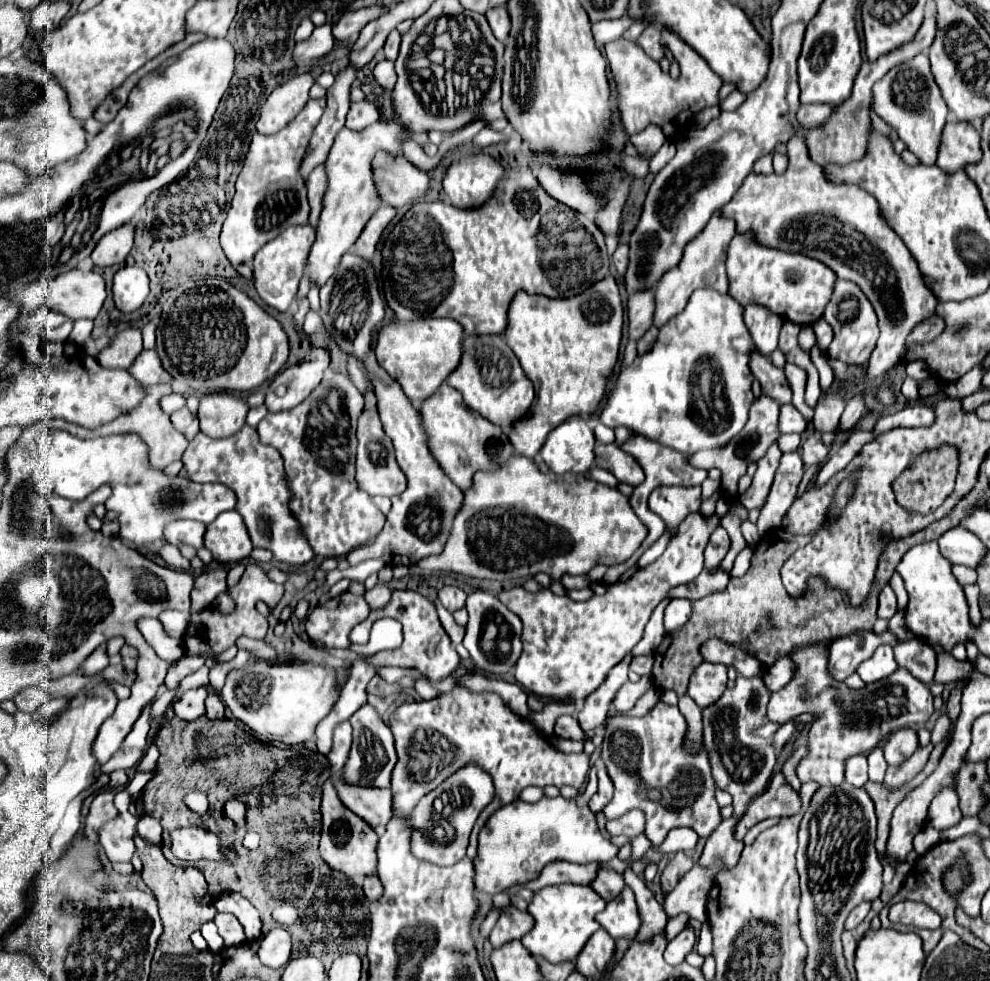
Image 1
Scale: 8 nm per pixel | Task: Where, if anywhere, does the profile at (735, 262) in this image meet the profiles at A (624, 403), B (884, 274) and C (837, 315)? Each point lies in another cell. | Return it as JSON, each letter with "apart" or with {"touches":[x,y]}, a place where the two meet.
{"A":{"touches":[735,299]},"B":{"touches":[790,251]},"C":{"touches":[829,297]}}

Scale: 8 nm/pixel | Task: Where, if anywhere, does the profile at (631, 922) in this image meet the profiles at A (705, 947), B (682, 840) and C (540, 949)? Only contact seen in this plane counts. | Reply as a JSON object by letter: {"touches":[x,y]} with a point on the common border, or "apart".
{"A":"apart","B":"apart","C":{"touches":[598,913]}}

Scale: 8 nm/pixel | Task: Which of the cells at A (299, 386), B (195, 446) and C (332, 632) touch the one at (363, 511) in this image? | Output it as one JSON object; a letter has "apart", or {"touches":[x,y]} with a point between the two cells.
{"A":{"touches":[302,401]},"B":{"touches":[288,489]},"C":"apart"}

